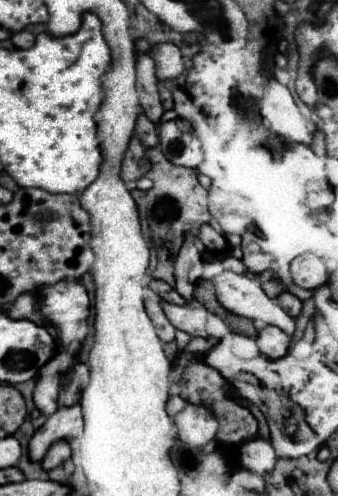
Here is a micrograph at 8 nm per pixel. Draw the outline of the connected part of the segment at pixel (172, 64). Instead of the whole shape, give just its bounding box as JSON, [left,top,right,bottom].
[149,43,183,79]

